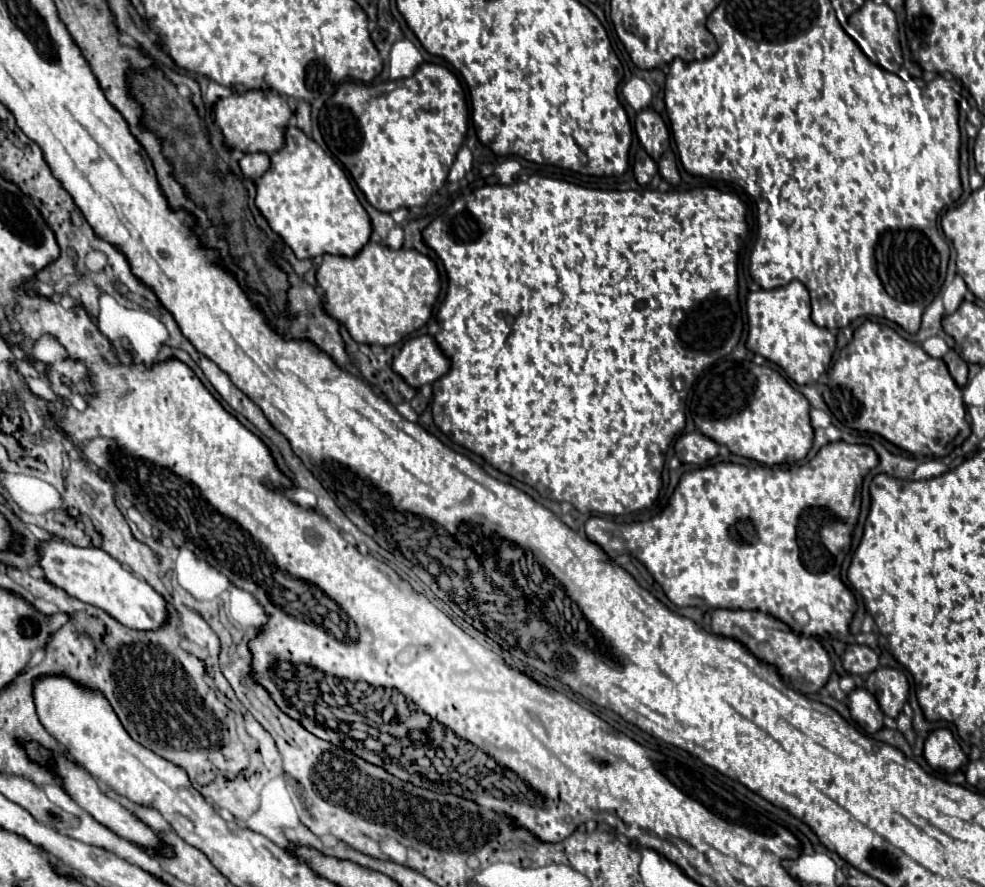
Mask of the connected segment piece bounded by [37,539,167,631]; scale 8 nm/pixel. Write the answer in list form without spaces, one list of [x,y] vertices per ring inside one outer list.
[[[49,539],[37,545],[37,553],[39,567],[43,569],[45,579],[69,593],[71,597],[107,611],[111,617],[115,617],[131,629],[149,631],[165,623],[167,611],[163,597],[155,593],[155,589],[149,587],[143,579],[135,577],[129,569],[121,567],[121,563],[105,551],[97,547],[75,547],[65,541]]]

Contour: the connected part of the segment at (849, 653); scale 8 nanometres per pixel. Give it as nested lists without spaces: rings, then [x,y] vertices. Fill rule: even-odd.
[[[847,645],[843,655],[843,667],[853,675],[867,675],[879,665],[877,653],[867,645]]]

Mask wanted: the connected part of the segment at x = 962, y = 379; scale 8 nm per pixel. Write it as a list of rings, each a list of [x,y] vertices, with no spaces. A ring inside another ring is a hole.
[[[949,351],[949,353],[943,357],[943,361],[947,363],[949,373],[951,373],[951,377],[955,379],[955,383],[957,383],[959,387],[963,387],[963,385],[967,383],[967,363],[961,359],[961,355],[959,355],[957,351]]]

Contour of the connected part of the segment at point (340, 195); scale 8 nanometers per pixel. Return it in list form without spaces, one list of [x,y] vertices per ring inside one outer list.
[[[293,123],[285,129],[285,145],[271,155],[271,167],[267,169],[267,173],[263,173],[263,177],[255,185],[257,185],[257,197],[255,197],[257,209],[267,219],[269,227],[291,247],[297,259],[313,259],[323,253],[355,257],[357,251],[371,237],[369,215],[365,213],[357,195],[353,193],[353,187],[343,169]]]

